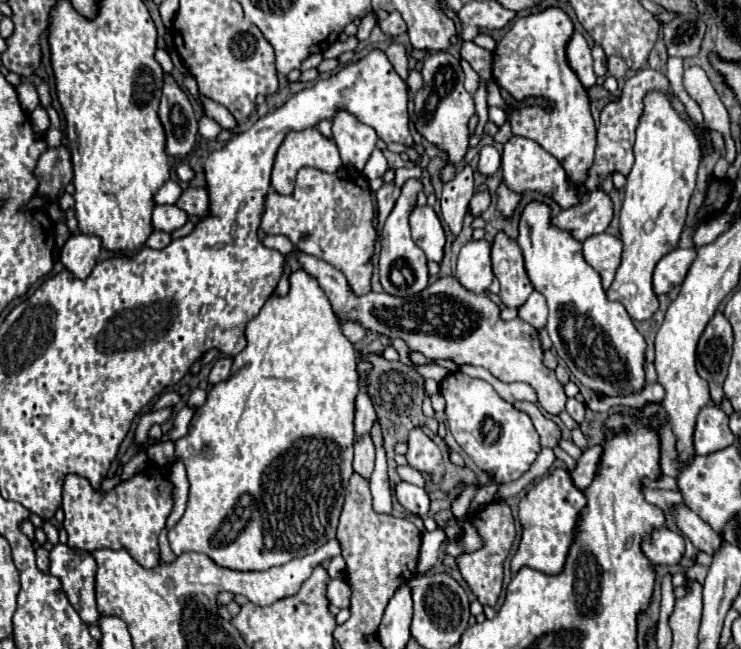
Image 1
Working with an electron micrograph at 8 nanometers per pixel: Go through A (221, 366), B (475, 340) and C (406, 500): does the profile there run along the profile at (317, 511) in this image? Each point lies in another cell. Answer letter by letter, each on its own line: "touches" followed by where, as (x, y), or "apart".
A: touches (229, 375)
B: touches (322, 290)
C: apart

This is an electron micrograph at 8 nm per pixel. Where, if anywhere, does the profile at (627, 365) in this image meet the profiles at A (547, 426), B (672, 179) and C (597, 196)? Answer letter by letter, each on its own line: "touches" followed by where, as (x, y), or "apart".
A: apart
B: touches (622, 305)
C: touches (564, 230)

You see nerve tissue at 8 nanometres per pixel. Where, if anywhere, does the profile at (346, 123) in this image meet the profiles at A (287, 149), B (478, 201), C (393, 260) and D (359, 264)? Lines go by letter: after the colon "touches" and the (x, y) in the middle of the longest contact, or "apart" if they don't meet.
A: touches (338, 151)
B: apart
C: apart
D: touches (352, 167)

